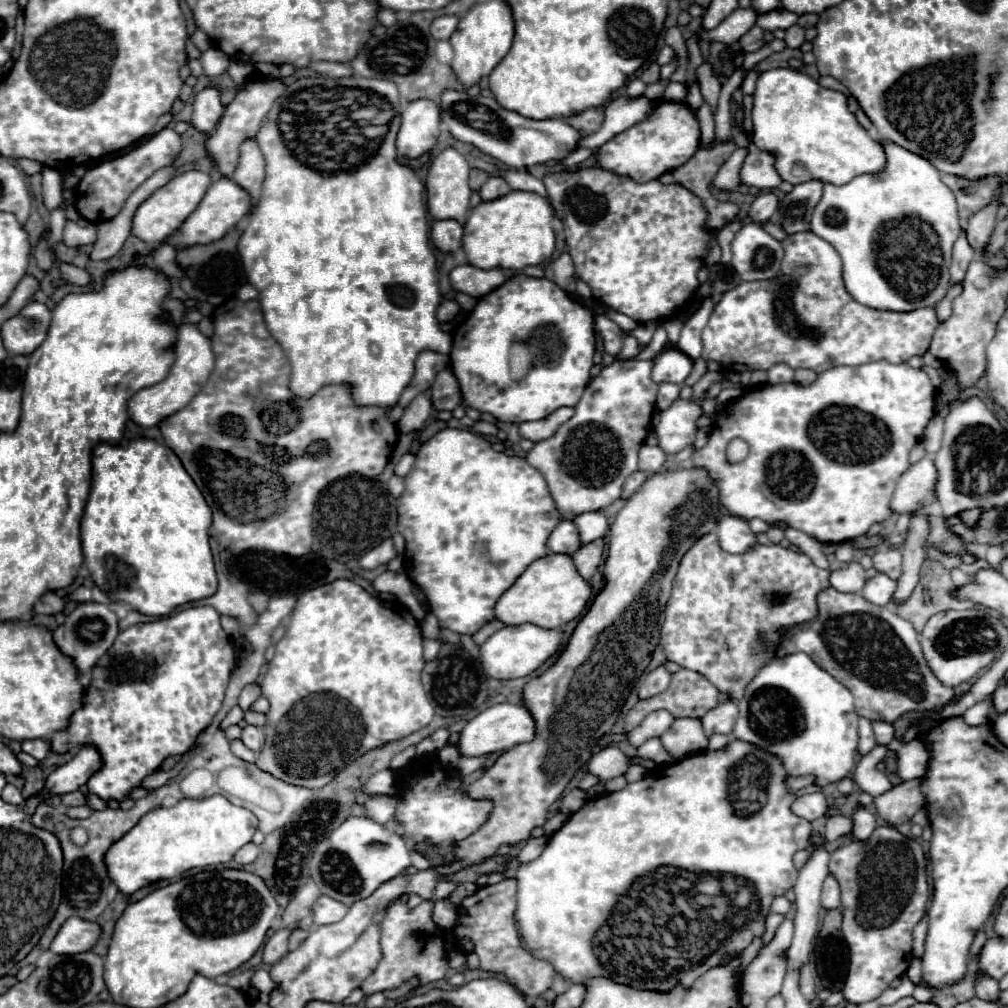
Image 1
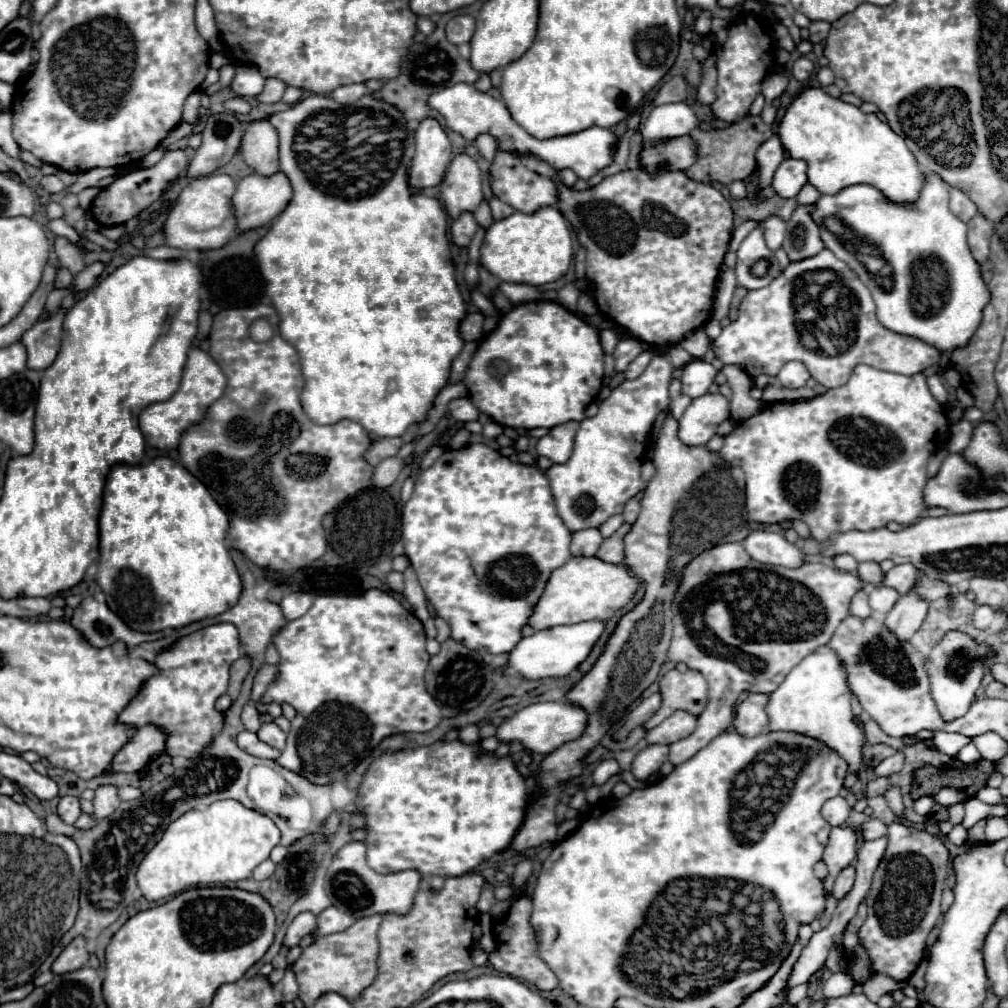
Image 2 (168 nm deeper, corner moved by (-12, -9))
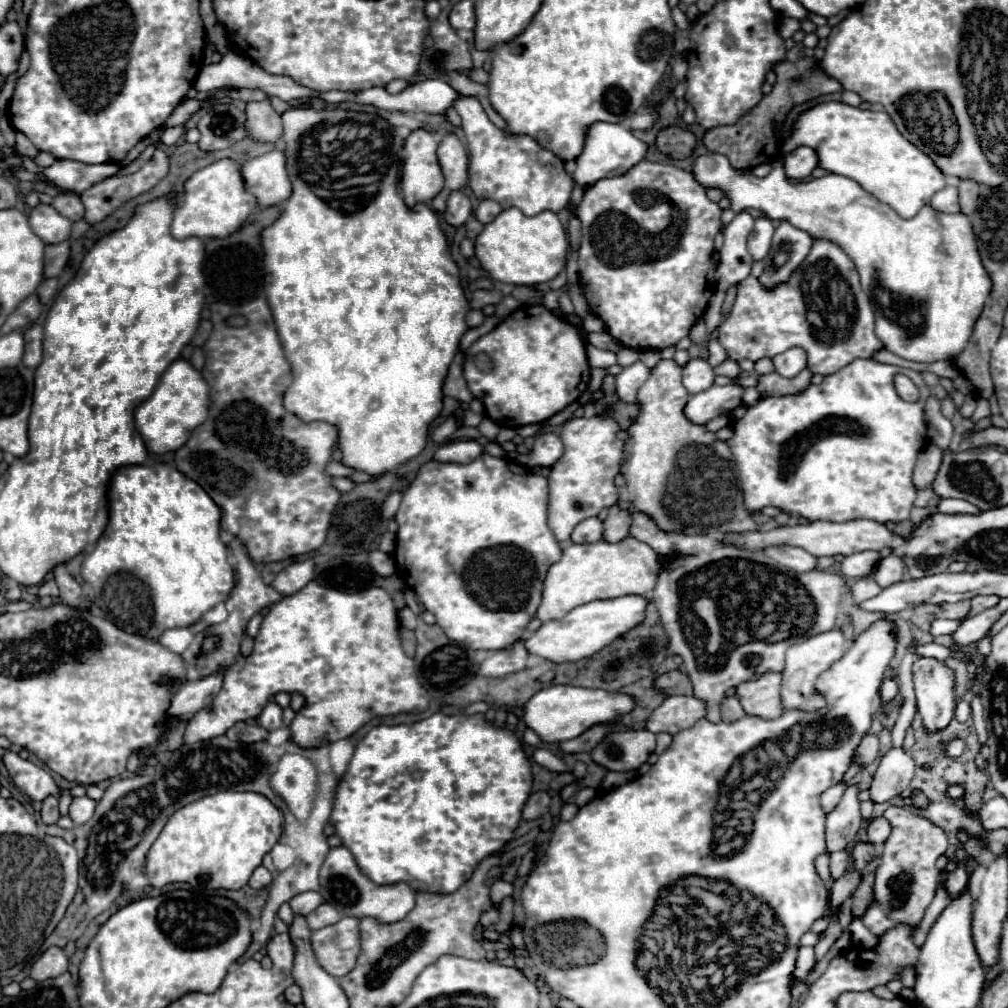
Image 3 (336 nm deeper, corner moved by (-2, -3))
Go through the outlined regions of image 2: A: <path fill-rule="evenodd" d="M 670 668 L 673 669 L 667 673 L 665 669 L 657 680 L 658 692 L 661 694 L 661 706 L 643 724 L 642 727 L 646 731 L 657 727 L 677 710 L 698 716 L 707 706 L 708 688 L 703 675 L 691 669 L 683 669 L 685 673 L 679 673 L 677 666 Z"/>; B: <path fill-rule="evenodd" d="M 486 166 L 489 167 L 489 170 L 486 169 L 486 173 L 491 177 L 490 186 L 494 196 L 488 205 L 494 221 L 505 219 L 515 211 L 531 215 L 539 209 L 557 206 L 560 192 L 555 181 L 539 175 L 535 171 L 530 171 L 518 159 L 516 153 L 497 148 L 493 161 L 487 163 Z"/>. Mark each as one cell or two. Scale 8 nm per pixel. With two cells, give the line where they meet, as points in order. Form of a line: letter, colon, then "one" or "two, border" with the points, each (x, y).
A: one
B: two, border (494, 197), (496, 196), (507, 202), (515, 210)

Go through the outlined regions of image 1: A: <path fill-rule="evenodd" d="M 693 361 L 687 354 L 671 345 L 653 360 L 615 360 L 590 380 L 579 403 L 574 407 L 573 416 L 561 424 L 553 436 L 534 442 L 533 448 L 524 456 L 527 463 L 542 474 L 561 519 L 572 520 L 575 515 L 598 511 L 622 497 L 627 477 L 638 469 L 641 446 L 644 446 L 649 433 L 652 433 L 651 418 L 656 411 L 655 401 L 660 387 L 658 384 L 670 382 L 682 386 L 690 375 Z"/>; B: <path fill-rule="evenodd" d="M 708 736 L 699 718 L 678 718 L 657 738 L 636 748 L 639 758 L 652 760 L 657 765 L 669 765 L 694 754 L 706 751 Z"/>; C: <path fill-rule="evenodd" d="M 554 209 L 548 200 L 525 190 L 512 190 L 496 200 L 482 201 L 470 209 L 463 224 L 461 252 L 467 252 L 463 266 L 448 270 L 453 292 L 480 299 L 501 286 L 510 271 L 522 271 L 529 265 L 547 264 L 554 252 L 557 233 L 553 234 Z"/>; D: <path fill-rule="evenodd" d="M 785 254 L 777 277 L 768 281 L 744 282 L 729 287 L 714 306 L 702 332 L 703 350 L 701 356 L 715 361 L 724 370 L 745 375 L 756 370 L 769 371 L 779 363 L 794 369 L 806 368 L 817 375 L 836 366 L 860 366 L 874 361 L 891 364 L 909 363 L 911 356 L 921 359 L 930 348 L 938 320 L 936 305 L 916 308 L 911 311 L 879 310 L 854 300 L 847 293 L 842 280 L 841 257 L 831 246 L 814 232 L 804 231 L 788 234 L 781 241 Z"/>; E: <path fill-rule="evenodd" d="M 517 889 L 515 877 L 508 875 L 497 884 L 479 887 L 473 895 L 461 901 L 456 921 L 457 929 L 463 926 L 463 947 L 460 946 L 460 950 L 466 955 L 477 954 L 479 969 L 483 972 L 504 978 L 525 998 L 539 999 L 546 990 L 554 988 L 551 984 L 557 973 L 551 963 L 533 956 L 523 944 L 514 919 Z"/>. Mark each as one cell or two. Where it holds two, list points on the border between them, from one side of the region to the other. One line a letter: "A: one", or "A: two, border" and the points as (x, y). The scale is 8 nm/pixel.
A: two, border (652, 360), (650, 377), (657, 385)
B: two, border (660, 737), (664, 749), (675, 761)
C: two, border (465, 261), (483, 269), (499, 266), (507, 272)
D: one
E: one

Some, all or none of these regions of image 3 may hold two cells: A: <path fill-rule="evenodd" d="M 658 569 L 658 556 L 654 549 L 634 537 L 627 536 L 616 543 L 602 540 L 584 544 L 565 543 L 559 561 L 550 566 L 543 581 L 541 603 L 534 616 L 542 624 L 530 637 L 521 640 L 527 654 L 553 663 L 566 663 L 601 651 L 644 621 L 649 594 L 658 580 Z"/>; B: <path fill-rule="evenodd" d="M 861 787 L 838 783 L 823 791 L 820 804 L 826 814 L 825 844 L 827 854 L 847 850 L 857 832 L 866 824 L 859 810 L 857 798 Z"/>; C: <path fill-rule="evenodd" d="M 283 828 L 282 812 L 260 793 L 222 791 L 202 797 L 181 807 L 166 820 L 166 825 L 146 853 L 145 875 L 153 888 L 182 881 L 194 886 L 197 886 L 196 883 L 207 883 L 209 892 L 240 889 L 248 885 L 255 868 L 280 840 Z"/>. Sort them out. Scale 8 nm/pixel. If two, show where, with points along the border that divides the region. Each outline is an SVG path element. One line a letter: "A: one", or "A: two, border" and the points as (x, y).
A: two, border (648, 597), (643, 594), (627, 594), (591, 600), (572, 608), (560, 618), (542, 623)
B: two, border (847, 784), (839, 802), (833, 810), (826, 814)
C: one

